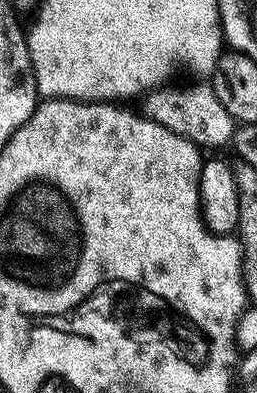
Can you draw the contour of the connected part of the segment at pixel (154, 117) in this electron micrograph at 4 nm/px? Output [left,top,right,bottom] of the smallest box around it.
[143,86,235,148]

